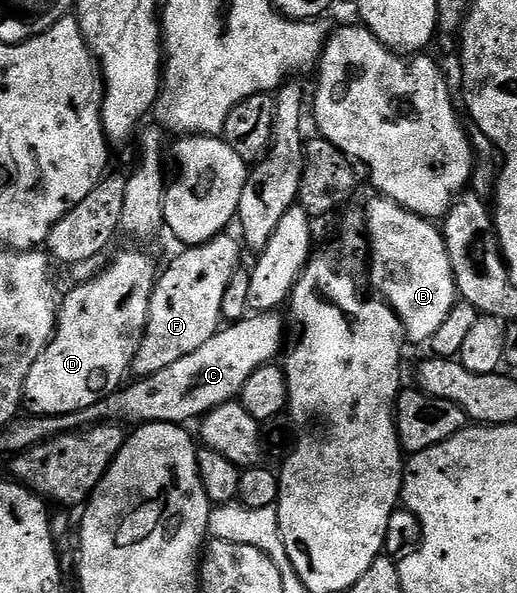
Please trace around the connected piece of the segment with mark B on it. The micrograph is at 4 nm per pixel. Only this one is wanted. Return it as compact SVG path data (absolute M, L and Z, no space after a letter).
M374 197L366 207L366 231L371 285L397 313L398 319L402 322L405 338L411 339L414 343L425 344L437 329L444 325L459 298L458 287L454 284L452 261L448 257L448 249L441 230L431 220L421 219L416 213L396 205L391 199Z

